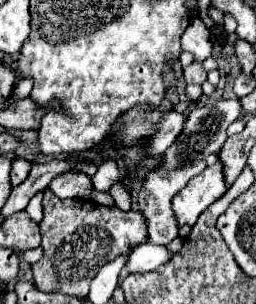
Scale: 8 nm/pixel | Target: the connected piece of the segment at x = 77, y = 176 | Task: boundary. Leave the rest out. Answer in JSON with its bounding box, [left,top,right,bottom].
[50,172,92,198]

